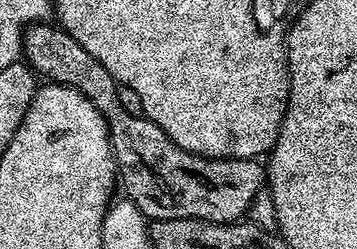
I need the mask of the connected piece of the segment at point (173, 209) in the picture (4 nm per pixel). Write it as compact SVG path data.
M42 21L26 27L23 59L38 76L46 75L46 80L79 89L79 93L86 95L99 109L109 130L120 186L125 186L124 194L145 214L146 220L202 219L208 223L235 223L248 216L255 197L267 183L266 168L262 164L260 167L257 159L204 159L202 155L185 151L175 145L175 141L171 141L171 137L167 137L167 133L163 133L163 129L159 129L159 125L151 120L127 113L127 109L123 109L119 101L119 84L113 80L111 73L107 73L107 69L103 69L103 65L99 65L99 61L95 61L95 57L91 57L91 53L87 53L87 49L79 45L79 41L75 41L75 37L71 37L52 22Z

